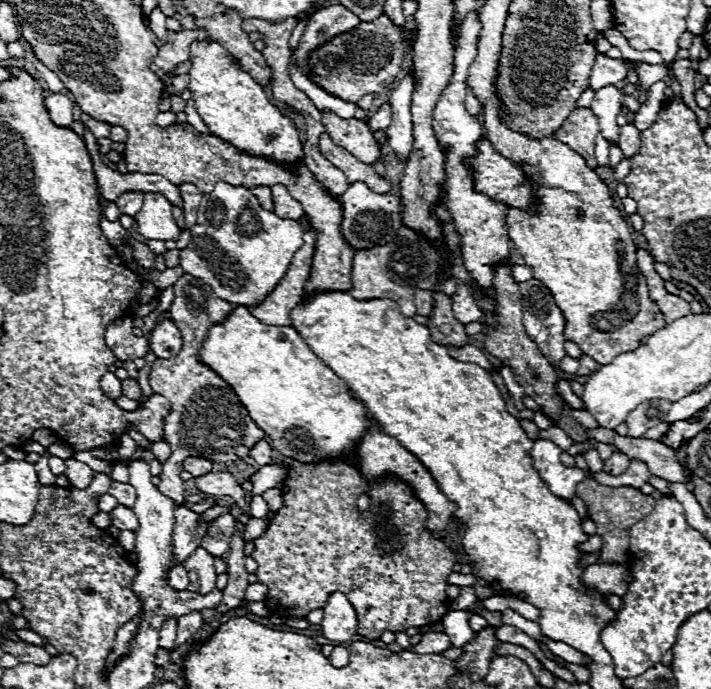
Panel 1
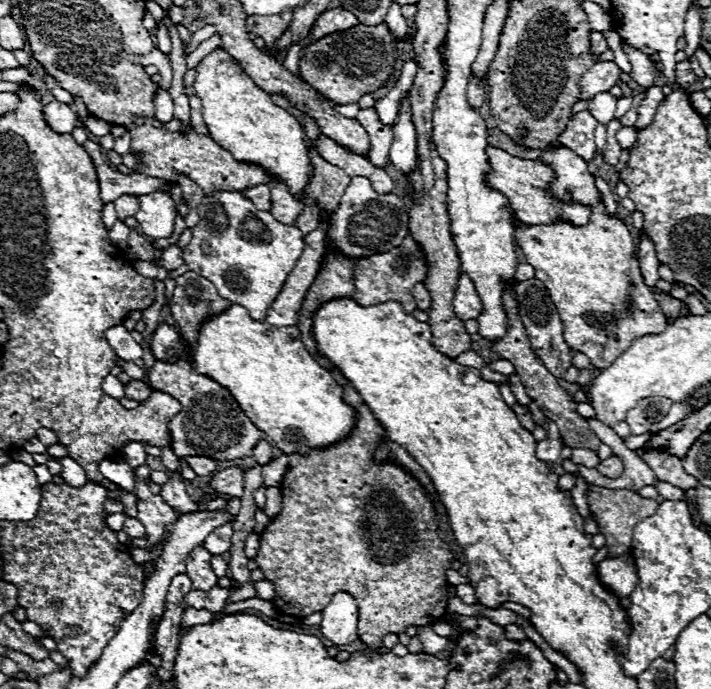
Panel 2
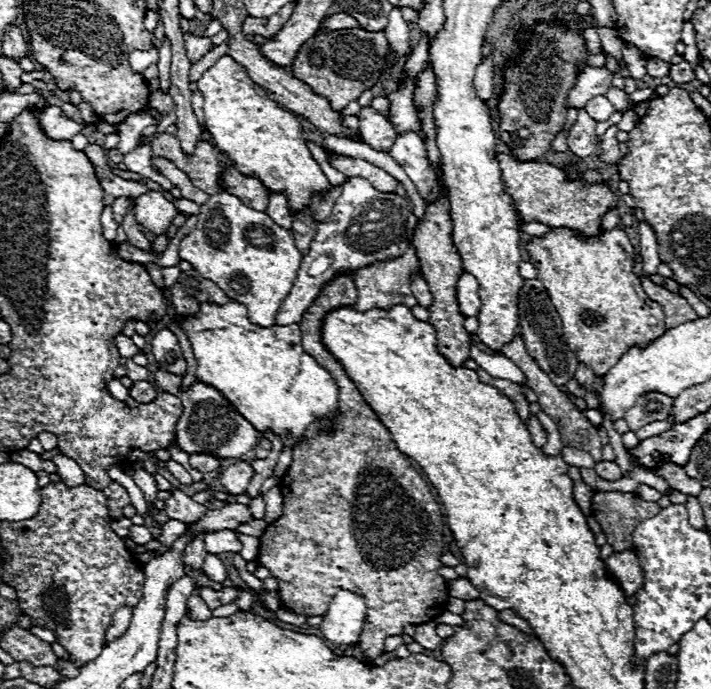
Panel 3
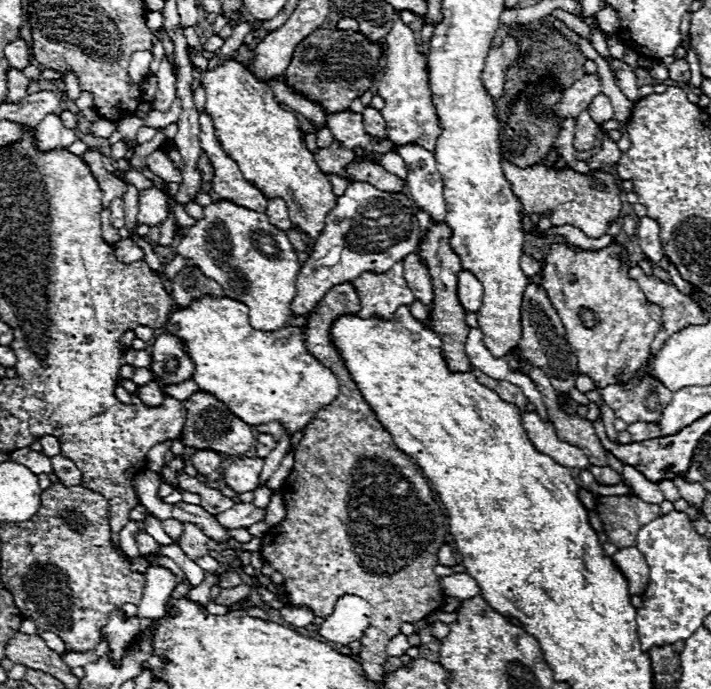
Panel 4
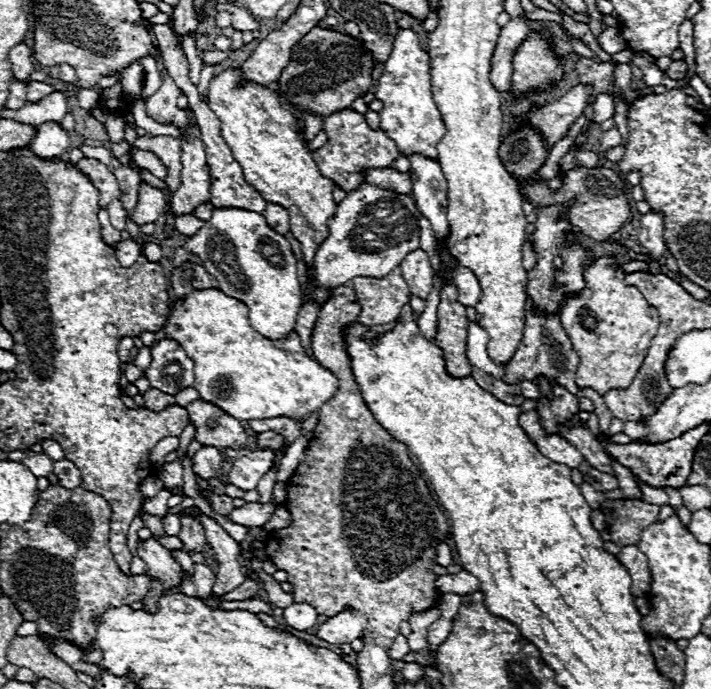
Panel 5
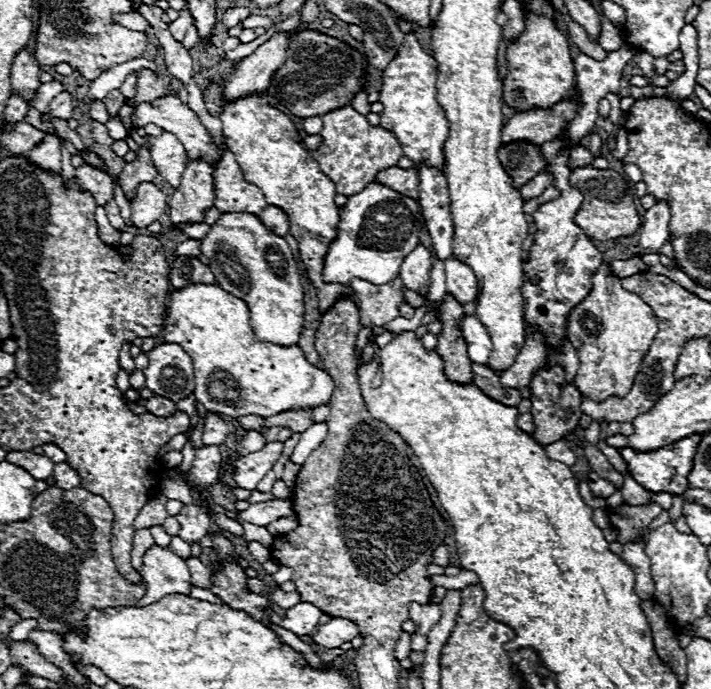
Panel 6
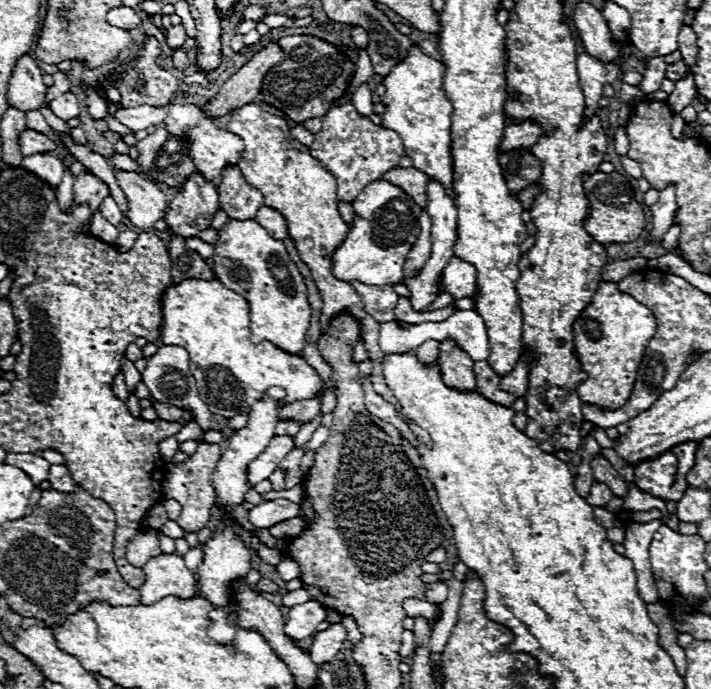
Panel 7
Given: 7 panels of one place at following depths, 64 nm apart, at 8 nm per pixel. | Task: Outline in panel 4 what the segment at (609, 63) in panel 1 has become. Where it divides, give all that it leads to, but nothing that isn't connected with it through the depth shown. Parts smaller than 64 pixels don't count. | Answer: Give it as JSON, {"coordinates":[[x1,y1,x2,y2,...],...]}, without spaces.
{"coordinates":[[584,74,580,80,576,80,570,88,564,90,562,102,554,108,554,112,560,118,566,118,566,116,576,118,582,110,590,106,590,100,598,96,598,92,602,92,600,88,602,88,602,82,598,74]]}

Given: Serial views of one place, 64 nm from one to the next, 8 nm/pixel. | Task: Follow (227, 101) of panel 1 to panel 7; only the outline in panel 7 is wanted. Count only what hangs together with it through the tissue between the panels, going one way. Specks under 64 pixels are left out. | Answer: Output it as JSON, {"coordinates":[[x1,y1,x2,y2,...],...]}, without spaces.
{"coordinates":[[248,102,240,108,236,108,228,120,228,132,234,132,244,142,242,158,238,160,238,166,242,170,242,176,248,184,258,188,264,194,264,204,270,208,276,208,282,212,282,216,288,220,288,234,296,242,296,250,302,254,302,262,312,270,312,280,318,286,318,292,324,300,322,304,322,330,328,328,328,320,342,310,350,310,362,326,362,340,368,350,368,356,374,362,372,368,372,386,378,394,382,394,386,400,390,400,396,406,396,398,388,394,384,376,382,376,382,350,378,346,378,328,380,324,364,312,362,300,358,292,354,292,352,284,336,280,328,268,332,260,332,252,340,246,340,240,346,238,346,222,342,220,338,212,338,198,336,198,336,180,332,174,328,174,318,160,314,160,304,144,292,138,290,126,282,116,274,116,266,110,262,110,258,104]]}

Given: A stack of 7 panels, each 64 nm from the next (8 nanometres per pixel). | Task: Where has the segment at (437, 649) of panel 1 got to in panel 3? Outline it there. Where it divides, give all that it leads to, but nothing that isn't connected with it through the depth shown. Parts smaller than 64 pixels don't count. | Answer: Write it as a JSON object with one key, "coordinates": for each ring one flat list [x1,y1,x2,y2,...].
{"coordinates":[[428,622,428,624,420,624,416,626,416,634,414,634,414,640,426,648,426,650,436,650,444,640,436,634,436,624,434,622]]}

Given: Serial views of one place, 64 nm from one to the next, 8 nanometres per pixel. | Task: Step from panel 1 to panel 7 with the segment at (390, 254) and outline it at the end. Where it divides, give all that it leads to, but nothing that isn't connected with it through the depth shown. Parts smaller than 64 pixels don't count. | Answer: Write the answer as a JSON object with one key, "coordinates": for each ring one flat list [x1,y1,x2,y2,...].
{"coordinates":[[352,280,352,284,354,284,354,290,362,296,366,312,370,312,370,316,374,316,374,320,378,320,378,324,396,320,394,308,396,308,396,302,400,300,400,296,394,292,394,284,382,286,382,288,370,288,370,284,358,284,354,280]]}

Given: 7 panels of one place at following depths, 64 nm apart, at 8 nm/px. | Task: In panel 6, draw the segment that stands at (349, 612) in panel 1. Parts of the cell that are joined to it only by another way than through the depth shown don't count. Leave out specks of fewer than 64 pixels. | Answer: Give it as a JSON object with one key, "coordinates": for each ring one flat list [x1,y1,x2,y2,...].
{"coordinates":[[336,616,328,624,318,626,314,634,314,642,326,648,340,648,344,642,350,642,358,634,360,634,360,628,356,622]]}

